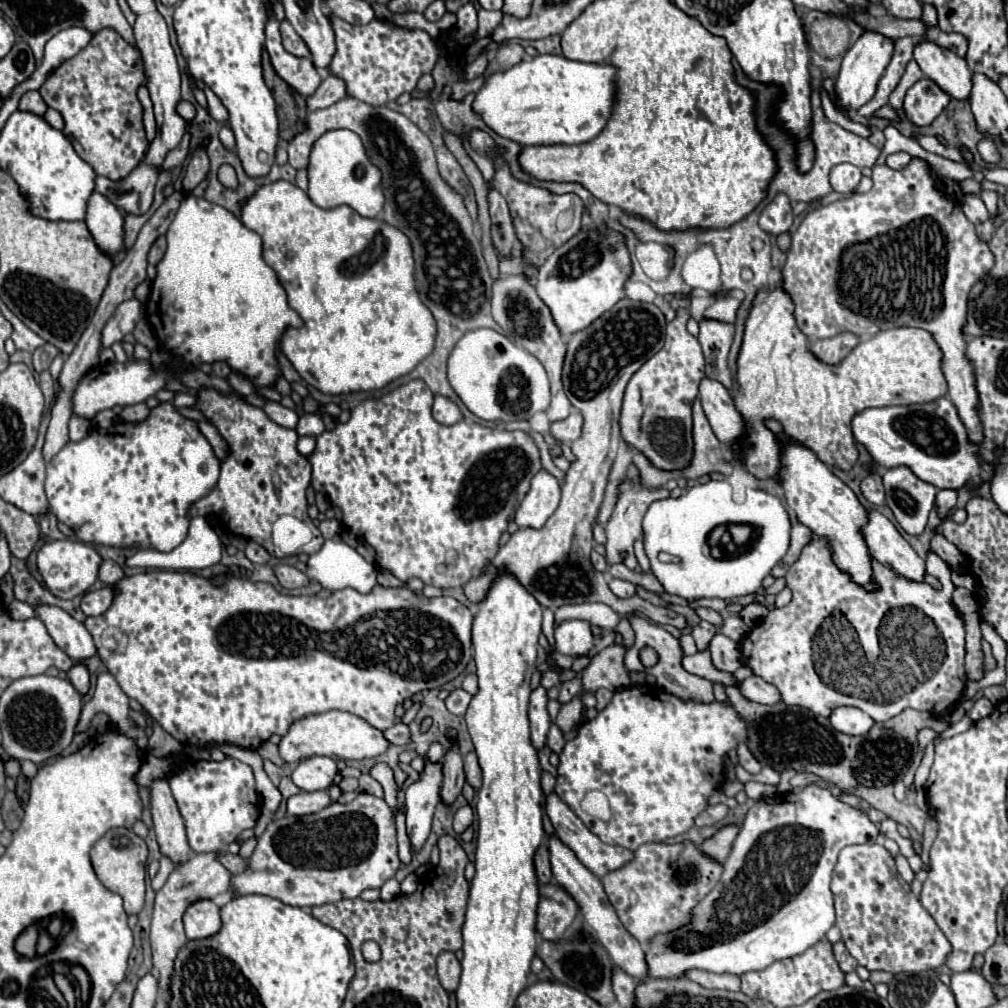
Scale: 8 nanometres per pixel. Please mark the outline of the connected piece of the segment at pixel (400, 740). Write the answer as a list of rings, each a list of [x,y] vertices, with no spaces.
[[[395,723],[393,727],[383,731],[383,737],[393,745],[405,745],[409,743],[409,727],[403,723]]]

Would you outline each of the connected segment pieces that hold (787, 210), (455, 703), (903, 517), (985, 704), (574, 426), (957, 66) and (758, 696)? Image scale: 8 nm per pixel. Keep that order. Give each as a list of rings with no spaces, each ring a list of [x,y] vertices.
[[[779,193],[763,211],[759,217],[759,227],[767,233],[773,235],[781,235],[785,231],[789,231],[789,227],[793,225],[793,211],[791,211],[791,203],[789,197],[785,193]]]
[[[455,689],[447,699],[445,699],[445,705],[447,709],[453,713],[453,715],[465,715],[467,707],[471,703],[471,695],[463,689]]]
[[[907,467],[887,469],[883,475],[887,505],[895,519],[909,535],[923,533],[927,517],[935,507],[937,489],[931,483],[921,481]]]
[[[979,699],[979,701],[971,707],[969,717],[971,717],[973,721],[979,721],[979,719],[983,719],[983,717],[991,715],[991,713],[993,713],[993,705],[991,705],[987,699]]]
[[[573,409],[567,419],[553,421],[551,427],[549,427],[549,433],[563,445],[573,443],[581,435],[581,415],[579,415],[579,411]]]
[[[923,41],[915,45],[913,59],[929,77],[957,101],[967,101],[973,89],[973,73],[969,71],[963,57],[957,57],[953,51],[937,47],[933,41]]]
[[[755,675],[741,681],[741,695],[745,699],[761,703],[761,705],[773,705],[773,703],[781,701],[779,691],[773,685],[765,683],[761,677],[755,677]]]

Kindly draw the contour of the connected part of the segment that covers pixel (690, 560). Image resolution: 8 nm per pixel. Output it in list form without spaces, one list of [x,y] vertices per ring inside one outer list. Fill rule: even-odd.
[[[709,481],[691,487],[677,499],[669,497],[663,501],[655,501],[645,513],[643,533],[645,533],[645,553],[651,561],[653,575],[663,583],[669,595],[679,595],[687,601],[699,597],[735,599],[755,593],[761,587],[761,581],[783,559],[789,547],[791,517],[787,505],[779,497],[763,489],[747,489],[745,501],[735,503],[733,489],[727,481]],[[731,523],[751,525],[755,529],[755,537],[751,537],[745,553],[739,553],[731,559],[715,559],[711,555],[709,533],[717,525]],[[659,551],[677,553],[683,559],[683,563],[681,565],[661,563],[657,559]]]

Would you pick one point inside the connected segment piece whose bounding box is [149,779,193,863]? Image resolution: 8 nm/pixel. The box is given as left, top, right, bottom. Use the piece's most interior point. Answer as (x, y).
(169, 828)

